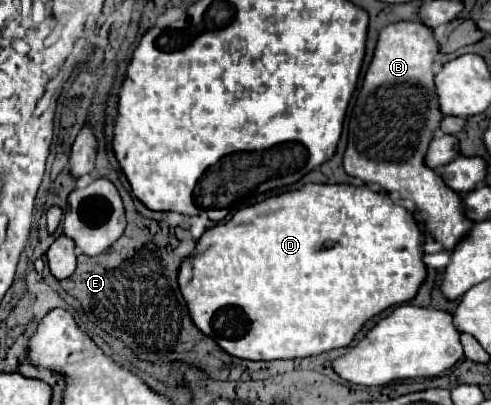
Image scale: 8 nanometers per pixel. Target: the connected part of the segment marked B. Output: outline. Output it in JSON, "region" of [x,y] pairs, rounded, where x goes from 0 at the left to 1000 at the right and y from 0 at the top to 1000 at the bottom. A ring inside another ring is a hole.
{"region":[[[813,52],[788,62],[772,77],[768,116],[760,146],[747,165],[739,210],[727,230],[719,284],[711,284],[711,338],[707,338],[707,373],[699,383],[699,417],[715,437],[731,437],[743,452],[764,452],[780,462],[788,477],[813,477],[817,491],[837,491],[853,526],[866,526],[866,570],[882,580],[902,615],[919,620],[943,580],[959,565],[963,546],[943,536],[939,521],[939,486],[919,472],[902,442],[874,412],[866,412],[866,378],[874,363],[874,338],[882,338],[894,319],[894,299],[902,294],[890,244],[886,244],[886,205],[882,205],[882,151],[894,131],[894,111],[882,96],[874,67],[853,52]]]}

